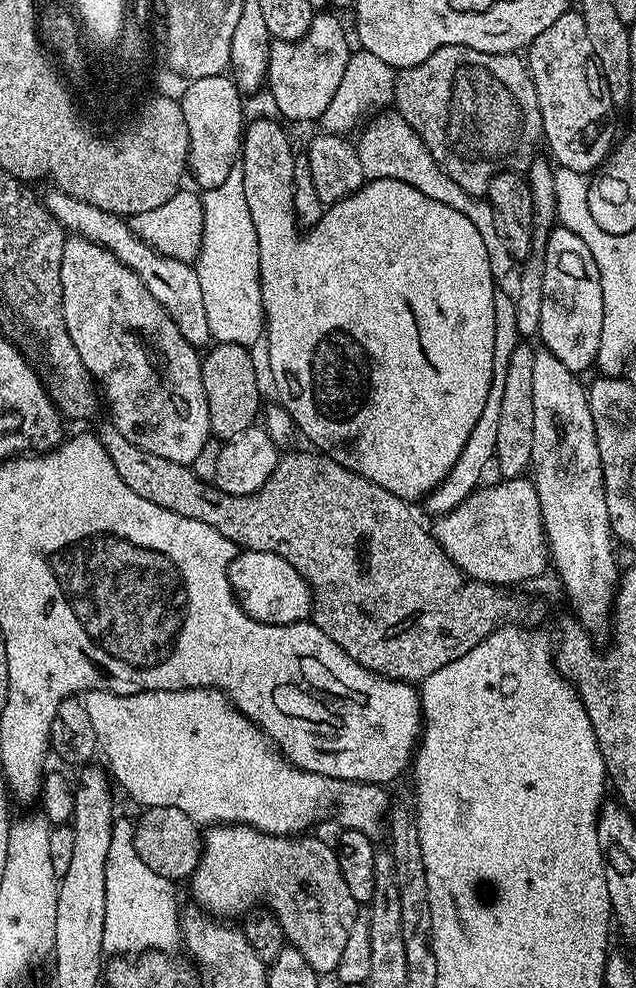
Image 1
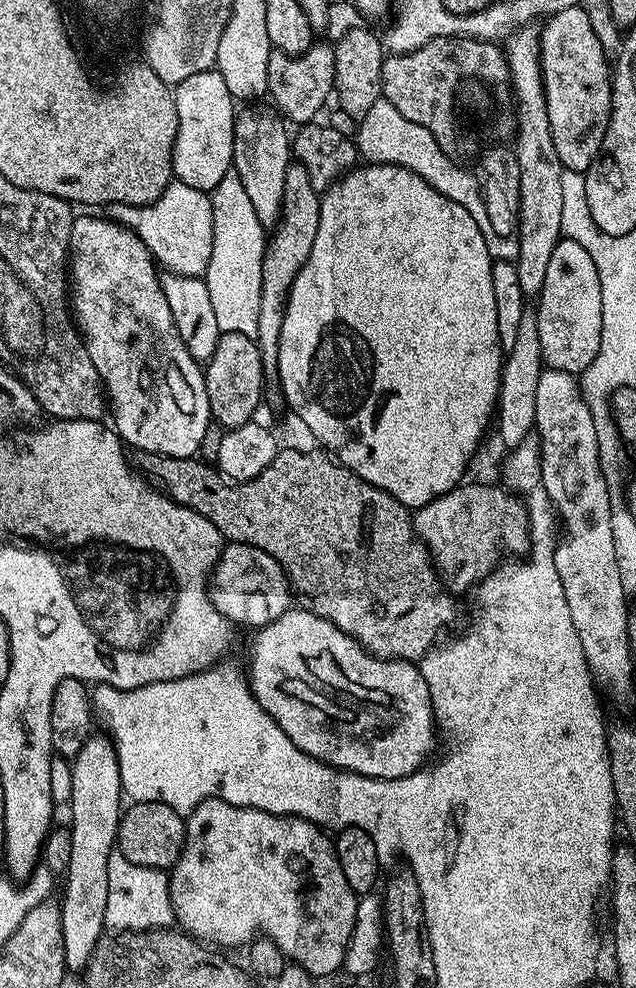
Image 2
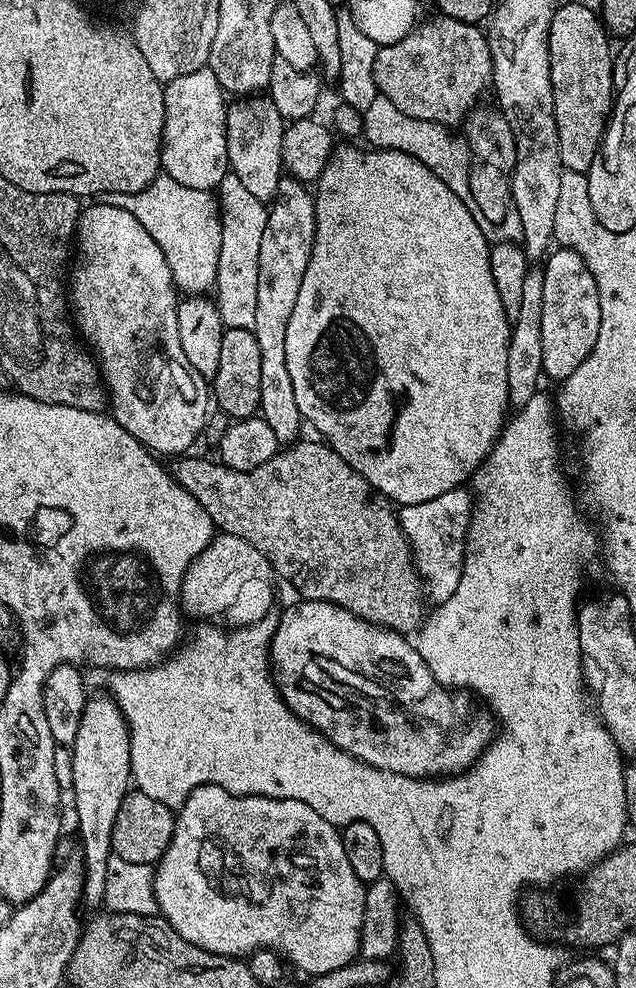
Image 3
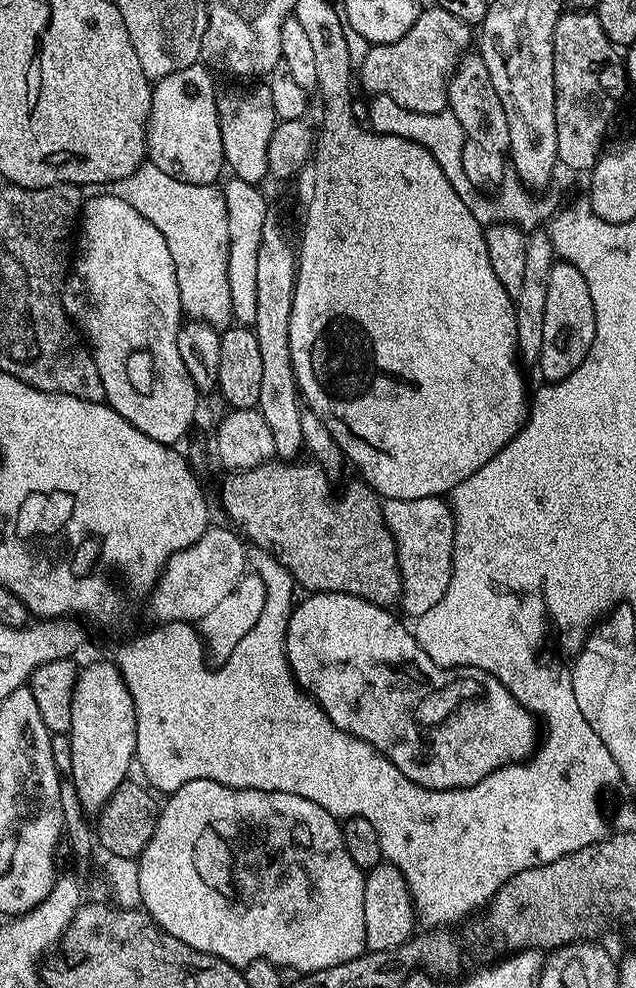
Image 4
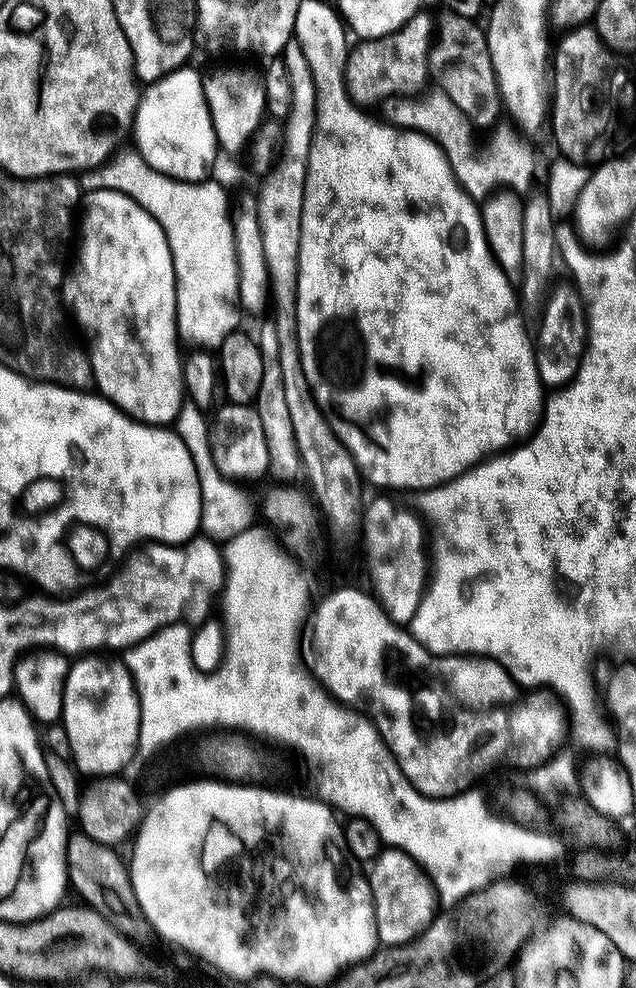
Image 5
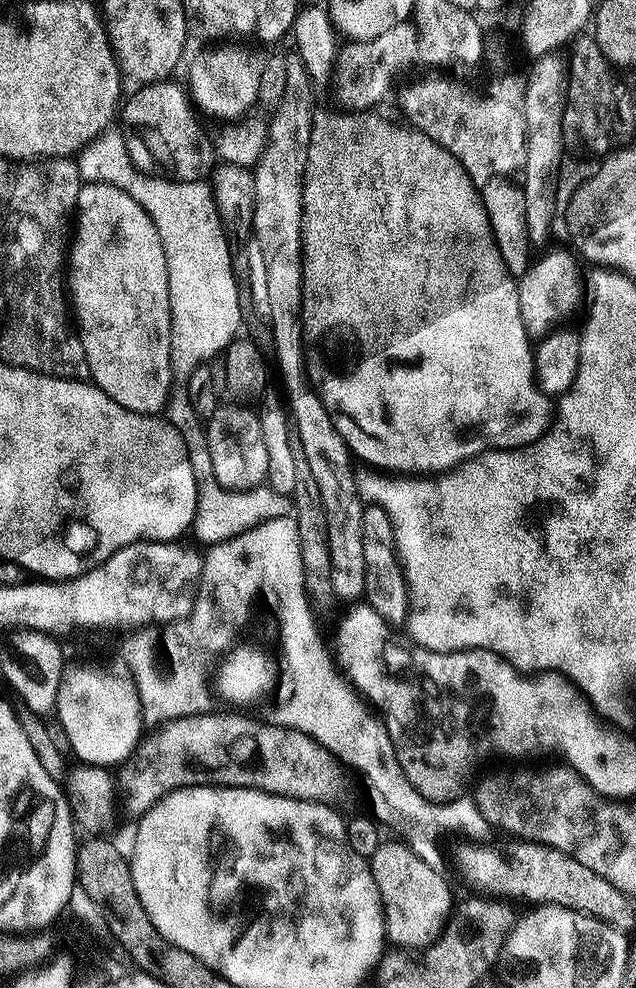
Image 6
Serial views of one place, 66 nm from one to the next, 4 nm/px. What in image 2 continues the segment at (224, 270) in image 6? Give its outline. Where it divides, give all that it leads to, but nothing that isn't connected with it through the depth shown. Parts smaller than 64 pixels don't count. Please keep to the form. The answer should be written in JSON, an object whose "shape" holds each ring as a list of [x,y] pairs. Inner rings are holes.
{"shape":[[[173,179],[153,204],[144,204],[140,208],[110,204],[107,205],[106,216],[129,228],[148,247],[148,253],[161,269],[176,272],[179,276],[203,277],[214,244],[214,216],[209,193],[194,190],[194,186],[186,186]]]}

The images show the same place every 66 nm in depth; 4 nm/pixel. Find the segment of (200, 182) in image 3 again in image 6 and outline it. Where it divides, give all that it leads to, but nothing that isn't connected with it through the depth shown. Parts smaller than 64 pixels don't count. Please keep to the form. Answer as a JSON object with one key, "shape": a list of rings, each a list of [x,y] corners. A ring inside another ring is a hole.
{"shape":[[[157,82],[137,87],[137,92],[123,101],[122,116],[124,112],[125,122],[140,135],[145,150],[165,168],[163,171],[169,177],[204,180],[214,167],[214,144],[210,136],[200,129],[189,99],[184,98],[179,86],[172,83]]]}

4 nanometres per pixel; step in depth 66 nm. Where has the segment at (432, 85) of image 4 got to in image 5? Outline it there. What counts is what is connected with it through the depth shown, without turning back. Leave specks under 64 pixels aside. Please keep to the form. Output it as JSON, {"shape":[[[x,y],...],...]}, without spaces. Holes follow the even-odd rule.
{"shape":[[[419,11],[413,20],[408,20],[404,25],[402,25],[398,31],[392,32],[389,36],[383,36],[377,40],[366,40],[361,39],[359,41],[360,45],[353,47],[348,54],[348,61],[344,63],[344,77],[346,78],[346,86],[348,87],[348,99],[352,101],[353,104],[357,106],[369,106],[368,104],[376,104],[381,100],[381,102],[387,101],[389,98],[408,98],[411,94],[411,90],[416,88],[416,85],[420,84],[421,80],[430,76],[430,67],[428,68],[428,56],[430,60],[430,53],[434,48],[434,28],[428,25],[428,18],[425,15],[425,11]]]}

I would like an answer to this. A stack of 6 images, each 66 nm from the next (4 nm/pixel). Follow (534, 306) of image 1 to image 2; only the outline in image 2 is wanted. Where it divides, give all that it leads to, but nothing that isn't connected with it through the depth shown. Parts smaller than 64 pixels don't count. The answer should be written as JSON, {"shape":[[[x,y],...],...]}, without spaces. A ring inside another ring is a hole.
{"shape":[[[535,27],[517,28],[508,37],[502,51],[508,58],[512,79],[512,98],[516,117],[516,156],[521,170],[520,228],[516,230],[519,254],[515,258],[518,284],[526,298],[539,297],[546,280],[547,263],[554,247],[563,237],[562,224],[562,174],[564,163],[554,150],[554,134],[550,134],[550,118],[546,110],[544,79],[540,69],[540,33]]]}

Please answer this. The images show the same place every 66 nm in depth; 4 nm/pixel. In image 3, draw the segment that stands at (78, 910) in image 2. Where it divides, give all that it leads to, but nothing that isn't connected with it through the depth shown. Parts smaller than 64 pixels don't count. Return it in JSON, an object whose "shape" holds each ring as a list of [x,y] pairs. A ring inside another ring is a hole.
{"shape":[[[93,695],[86,702],[86,706],[82,710],[82,723],[78,725],[78,738],[74,738],[74,742],[70,745],[72,749],[72,761],[74,762],[74,815],[76,815],[76,828],[80,831],[80,840],[78,836],[78,851],[84,856],[84,899],[85,905],[99,909],[104,903],[104,895],[106,894],[106,862],[112,855],[112,834],[114,832],[114,822],[118,818],[118,810],[122,806],[125,796],[130,791],[130,781],[132,778],[132,767],[130,766],[130,738],[128,737],[128,723],[124,721],[122,710],[117,706],[116,701],[111,695],[104,696]]]}

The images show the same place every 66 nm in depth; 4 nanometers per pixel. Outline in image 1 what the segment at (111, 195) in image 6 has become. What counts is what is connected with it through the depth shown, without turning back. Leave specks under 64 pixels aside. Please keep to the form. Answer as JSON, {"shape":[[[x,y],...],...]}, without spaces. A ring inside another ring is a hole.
{"shape":[[[83,234],[69,235],[64,241],[60,281],[62,314],[70,342],[74,342],[86,370],[102,389],[106,408],[108,404],[112,411],[110,423],[134,446],[142,446],[142,450],[150,450],[158,458],[191,466],[212,430],[197,349],[182,338],[170,314],[146,290],[142,278],[124,265],[111,248]]]}

